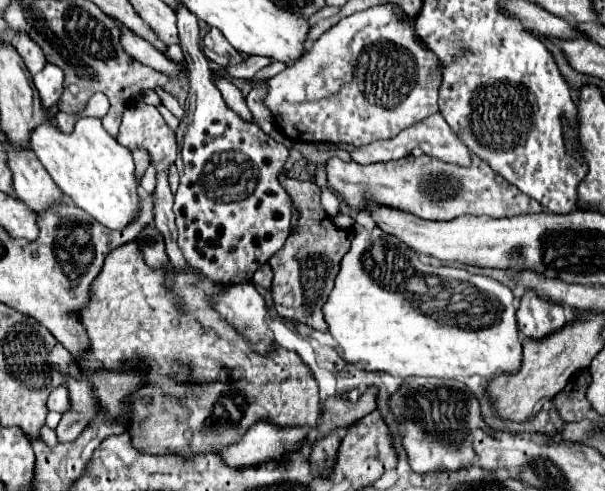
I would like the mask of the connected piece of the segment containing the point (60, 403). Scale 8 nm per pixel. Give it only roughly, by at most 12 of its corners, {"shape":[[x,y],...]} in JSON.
{"shape":[[65,387],[49,395],[49,411],[69,411],[69,391]]}

